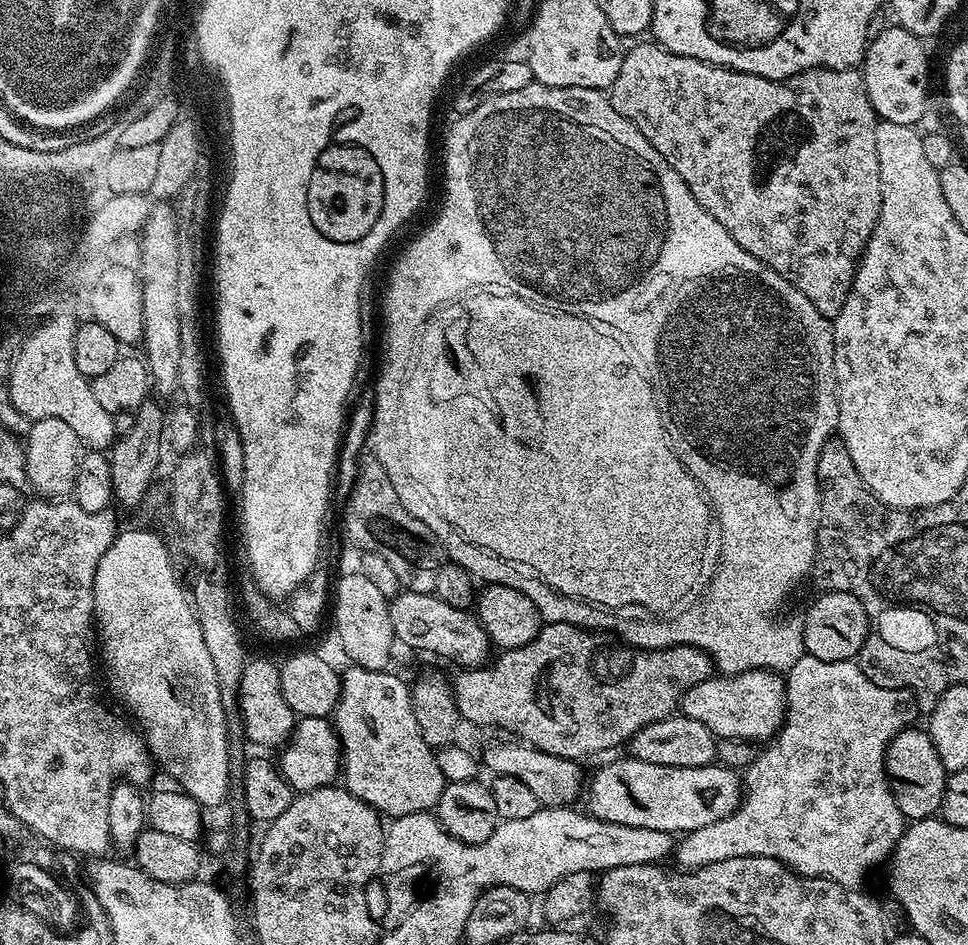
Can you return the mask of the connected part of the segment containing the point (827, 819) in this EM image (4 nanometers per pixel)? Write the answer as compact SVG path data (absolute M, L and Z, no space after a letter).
M805 654L794 662L794 666L786 673L786 683L784 686L784 697L788 707L784 713L784 725L779 732L772 737L768 748L757 755L756 760L743 773L742 776L742 796L740 804L735 812L730 813L726 818L714 822L710 826L702 826L702 830L694 830L683 837L684 840L675 845L674 860L677 860L679 867L684 870L710 866L714 862L722 862L726 858L738 858L739 856L765 856L774 858L782 862L793 872L799 872L801 876L821 876L827 880L838 882L838 886L846 886L857 890L863 889L864 879L871 874L872 868L876 868L885 863L891 857L892 851L896 849L896 844L900 841L900 835L904 833L906 827L906 817L900 813L898 802L892 793L892 787L888 785L888 776L884 772L884 755L892 741L898 733L905 728L917 723L918 709L916 699L907 688L883 688L870 678L866 678L863 667L856 660L842 660L840 662L824 662L813 656Z

